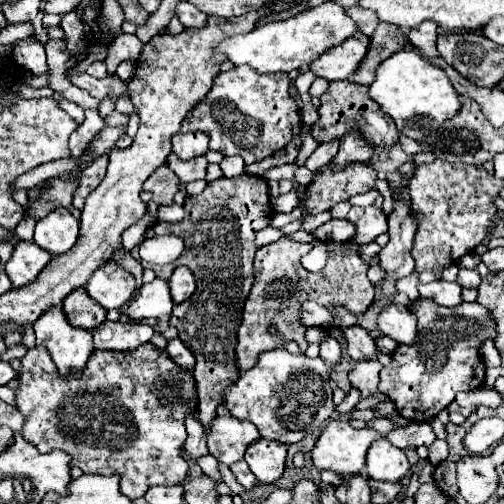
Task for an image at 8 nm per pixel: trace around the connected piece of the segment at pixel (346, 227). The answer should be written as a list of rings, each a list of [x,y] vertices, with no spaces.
[[[328,220],[326,224],[318,226],[312,236],[316,240],[332,240],[332,242],[346,242],[354,236],[354,226],[348,220]]]

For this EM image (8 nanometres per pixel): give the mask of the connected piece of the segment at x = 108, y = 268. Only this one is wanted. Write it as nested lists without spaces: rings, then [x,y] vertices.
[[[106,262],[102,268],[96,268],[86,284],[86,292],[106,310],[122,308],[130,302],[136,290],[136,280],[116,262]]]

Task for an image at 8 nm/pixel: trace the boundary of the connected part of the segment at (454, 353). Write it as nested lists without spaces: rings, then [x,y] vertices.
[[[418,298],[410,302],[408,308],[410,314],[416,316],[418,336],[410,346],[396,346],[392,362],[380,372],[380,392],[396,404],[400,416],[412,422],[428,422],[454,400],[456,392],[482,386],[486,370],[478,348],[484,340],[496,338],[496,328],[490,312],[476,302],[462,302],[456,308],[446,308],[434,304],[434,300]]]

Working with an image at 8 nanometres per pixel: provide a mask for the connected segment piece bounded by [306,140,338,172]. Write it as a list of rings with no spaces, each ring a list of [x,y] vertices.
[[[330,140],[330,142],[326,142],[326,144],[320,144],[320,146],[314,150],[314,154],[306,160],[306,168],[312,170],[312,172],[316,172],[318,168],[330,164],[332,158],[336,156],[336,152],[338,152],[338,140]]]

